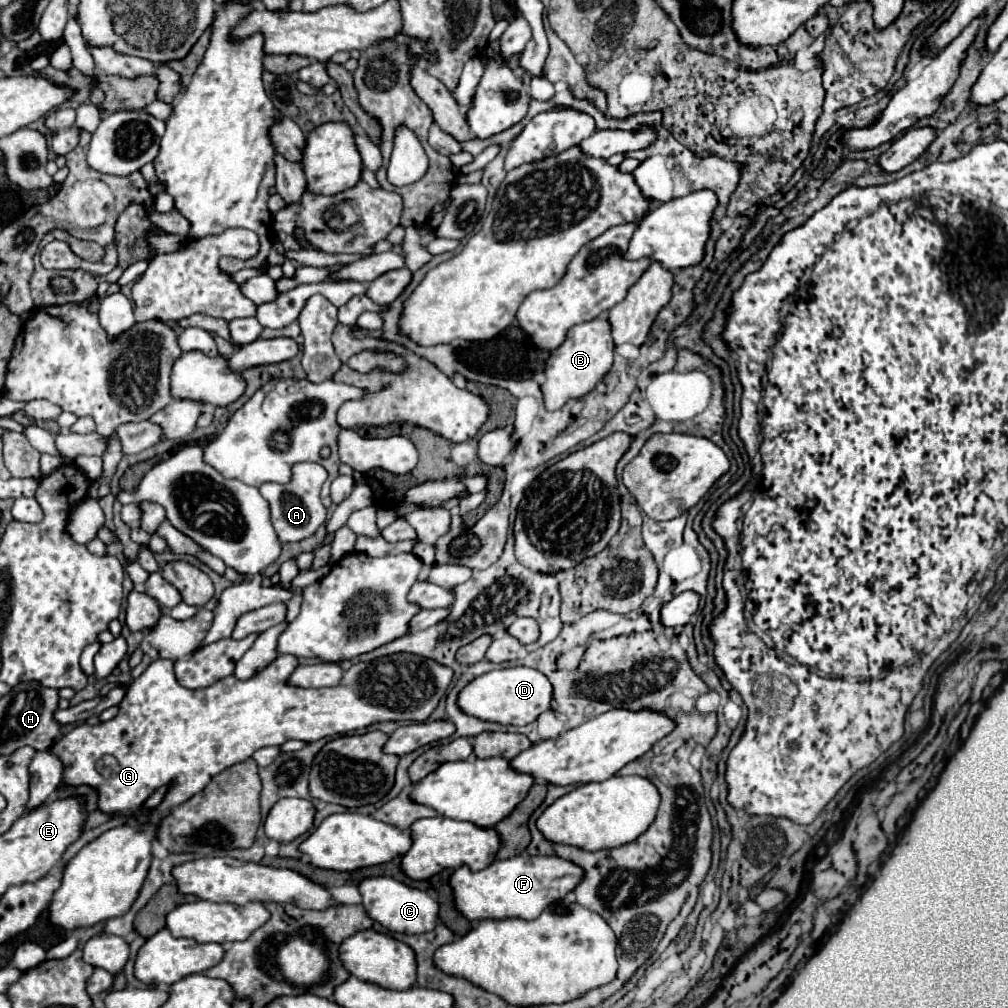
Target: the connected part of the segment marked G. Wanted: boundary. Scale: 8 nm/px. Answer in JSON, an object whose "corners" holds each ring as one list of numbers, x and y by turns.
{"corners":[[395,653,393,657,389,655,389,659,375,663,355,663,345,671,337,687,323,689,289,685,293,669,295,657,279,655,251,679,239,681,235,677,225,677,225,681,215,681,205,689,191,691,177,683,171,661,153,661,141,677,131,681,119,705,117,717,99,725,77,725,51,747,51,751,65,765,63,781,69,785,85,783,95,787,99,791,99,809,105,813,139,811,143,801,159,785,169,785,163,803,155,809,165,815,175,805,199,793,217,773,249,759,261,747,283,745,289,739,301,739,307,743,319,741,323,737,365,729,379,721,425,721,435,711,453,679,453,669,447,665,437,665,437,661,429,661,427,657,417,657,413,653]]}

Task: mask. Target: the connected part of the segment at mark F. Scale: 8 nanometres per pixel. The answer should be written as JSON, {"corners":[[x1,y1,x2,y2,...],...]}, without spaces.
{"corners":[[521,853,505,861,493,861,483,871,471,871,469,867,459,867,449,885,455,893,457,909,469,919,505,919,505,917,521,917,535,919,547,905,557,899,563,899,569,891,573,891,585,877,585,871,573,861,565,861,557,855,529,855]]}

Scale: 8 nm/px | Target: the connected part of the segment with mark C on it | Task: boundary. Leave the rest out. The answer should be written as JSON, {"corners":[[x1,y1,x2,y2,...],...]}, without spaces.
{"corners":[[369,877,359,883,359,891,363,895,363,907,365,911,379,921,385,929,395,933,429,933,429,929,435,929,439,921,439,903,421,889,413,889,393,877]]}

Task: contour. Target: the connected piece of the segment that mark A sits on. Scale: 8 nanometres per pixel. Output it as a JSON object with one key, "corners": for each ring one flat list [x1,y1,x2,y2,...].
{"corners":[[297,463,293,465,293,477,289,483,263,483,259,487,261,495,271,505,271,521,281,543,307,539,325,523,327,511,319,497,325,479,327,479,327,471,319,463]]}

